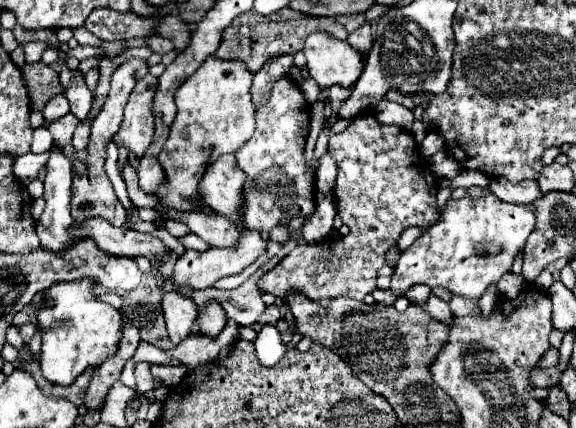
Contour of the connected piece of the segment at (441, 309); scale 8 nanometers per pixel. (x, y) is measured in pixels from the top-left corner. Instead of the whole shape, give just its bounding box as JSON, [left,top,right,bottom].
[424,296,454,324]

